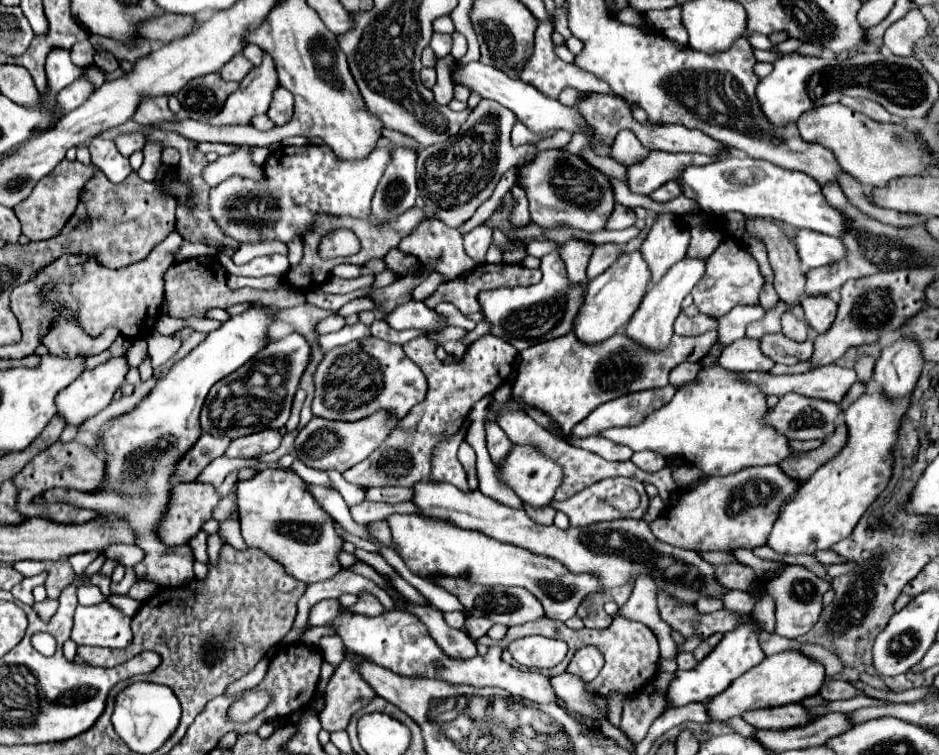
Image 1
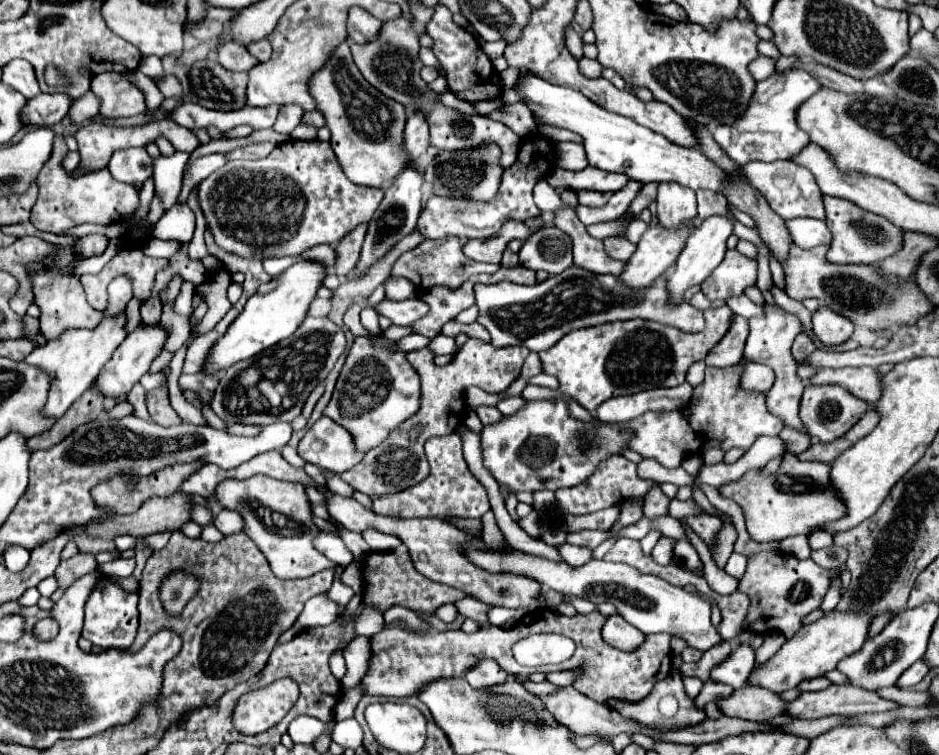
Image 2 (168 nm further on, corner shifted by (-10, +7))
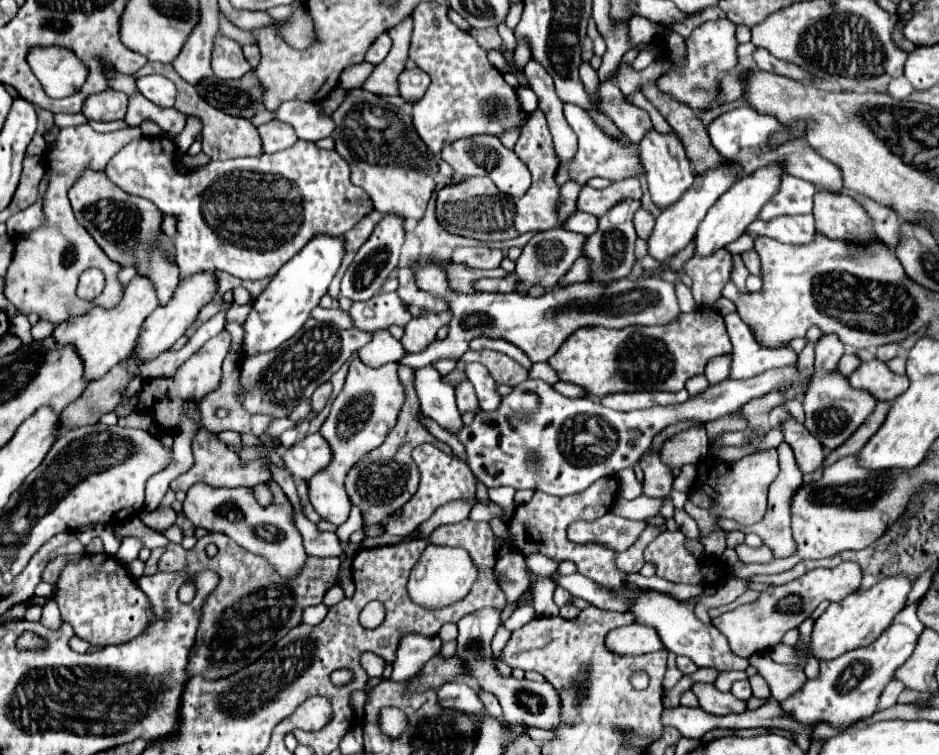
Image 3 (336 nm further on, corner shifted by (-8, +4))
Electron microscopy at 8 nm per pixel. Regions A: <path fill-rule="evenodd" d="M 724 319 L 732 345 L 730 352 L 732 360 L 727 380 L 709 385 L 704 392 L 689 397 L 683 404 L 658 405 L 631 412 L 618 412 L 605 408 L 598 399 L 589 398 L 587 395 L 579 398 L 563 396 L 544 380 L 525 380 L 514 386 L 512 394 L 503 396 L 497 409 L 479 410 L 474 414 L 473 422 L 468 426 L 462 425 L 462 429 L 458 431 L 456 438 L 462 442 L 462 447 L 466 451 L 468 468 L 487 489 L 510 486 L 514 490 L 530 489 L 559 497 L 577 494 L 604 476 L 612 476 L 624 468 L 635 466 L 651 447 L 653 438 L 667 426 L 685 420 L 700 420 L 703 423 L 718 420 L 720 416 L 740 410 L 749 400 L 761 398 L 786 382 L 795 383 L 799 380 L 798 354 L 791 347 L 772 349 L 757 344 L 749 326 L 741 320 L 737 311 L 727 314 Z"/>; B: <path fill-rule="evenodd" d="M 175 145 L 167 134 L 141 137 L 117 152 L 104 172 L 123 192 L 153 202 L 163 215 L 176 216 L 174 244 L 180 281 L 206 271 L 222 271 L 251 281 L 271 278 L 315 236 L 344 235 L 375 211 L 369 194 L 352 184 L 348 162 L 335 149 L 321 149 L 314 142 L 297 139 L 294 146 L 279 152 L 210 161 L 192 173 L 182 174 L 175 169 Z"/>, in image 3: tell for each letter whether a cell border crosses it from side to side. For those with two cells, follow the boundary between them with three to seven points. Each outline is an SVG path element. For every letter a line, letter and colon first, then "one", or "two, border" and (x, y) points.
A: two, border (796, 363), (792, 362), (770, 367), (743, 379), (728, 379)
B: one

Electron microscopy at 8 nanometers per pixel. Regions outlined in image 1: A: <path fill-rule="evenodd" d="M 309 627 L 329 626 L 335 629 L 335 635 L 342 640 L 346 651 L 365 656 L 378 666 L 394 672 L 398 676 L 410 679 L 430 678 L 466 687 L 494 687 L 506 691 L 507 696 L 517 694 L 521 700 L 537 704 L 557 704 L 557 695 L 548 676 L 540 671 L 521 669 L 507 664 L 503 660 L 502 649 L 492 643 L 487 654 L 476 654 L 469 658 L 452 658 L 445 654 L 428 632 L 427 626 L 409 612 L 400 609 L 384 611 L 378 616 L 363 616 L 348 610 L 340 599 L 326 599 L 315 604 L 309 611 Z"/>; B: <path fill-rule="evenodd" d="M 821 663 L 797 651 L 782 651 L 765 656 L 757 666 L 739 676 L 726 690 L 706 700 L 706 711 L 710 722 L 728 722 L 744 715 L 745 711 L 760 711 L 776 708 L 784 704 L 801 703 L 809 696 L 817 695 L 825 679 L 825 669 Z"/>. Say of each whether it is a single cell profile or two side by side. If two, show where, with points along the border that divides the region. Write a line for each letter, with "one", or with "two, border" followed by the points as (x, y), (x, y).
A: one
B: one

